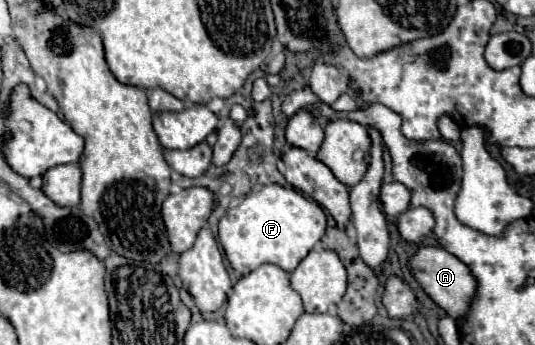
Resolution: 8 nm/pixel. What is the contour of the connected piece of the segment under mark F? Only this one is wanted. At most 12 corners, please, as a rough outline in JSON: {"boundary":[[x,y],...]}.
{"boundary":[[265,185],[219,221],[229,265],[293,271],[325,213],[297,189]]}

